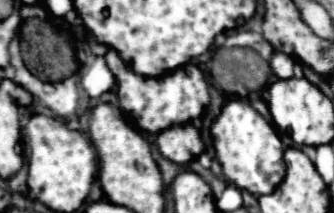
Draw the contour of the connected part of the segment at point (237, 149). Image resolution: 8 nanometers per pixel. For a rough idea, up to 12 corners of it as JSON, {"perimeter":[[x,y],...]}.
{"perimeter":[[250,103],[210,131],[222,173],[252,195],[286,173],[282,143]]}

